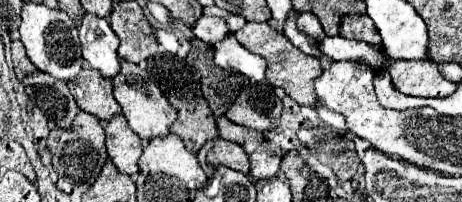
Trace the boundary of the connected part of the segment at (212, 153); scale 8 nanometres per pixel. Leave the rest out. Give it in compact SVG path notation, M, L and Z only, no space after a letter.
M216 138L212 142L206 142L200 152L196 154L202 170L210 178L214 174L216 166L228 166L232 170L238 170L242 174L250 174L250 160L244 148L236 142L228 142L222 138Z

